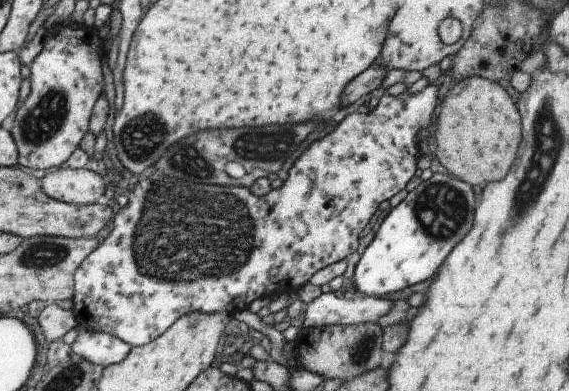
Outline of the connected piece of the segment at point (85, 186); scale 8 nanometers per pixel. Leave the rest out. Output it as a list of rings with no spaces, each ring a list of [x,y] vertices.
[[[59,168],[47,172],[40,179],[44,194],[58,202],[68,204],[92,204],[103,198],[107,185],[103,175],[87,170]]]

